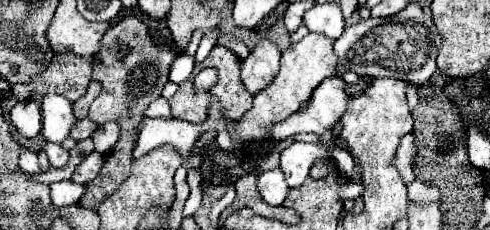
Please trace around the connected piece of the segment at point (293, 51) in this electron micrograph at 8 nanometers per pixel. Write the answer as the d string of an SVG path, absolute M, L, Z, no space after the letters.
M309 33L299 43L293 43L287 51L283 51L279 63L281 63L281 69L273 79L273 83L253 97L253 107L247 113L243 113L239 121L231 121L229 137L231 137L233 149L253 141L261 141L273 125L293 115L301 107L301 103L305 103L311 97L313 89L323 79L335 75L337 55L333 53L333 39L319 33Z

